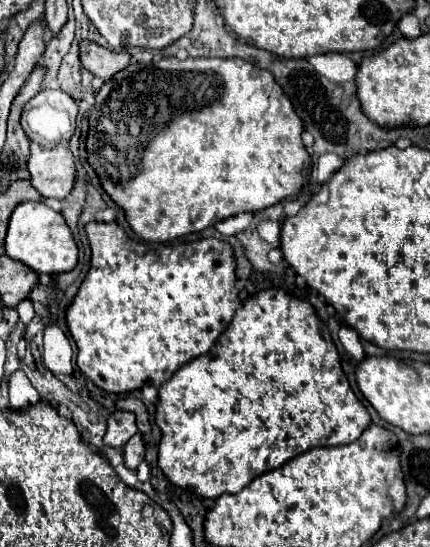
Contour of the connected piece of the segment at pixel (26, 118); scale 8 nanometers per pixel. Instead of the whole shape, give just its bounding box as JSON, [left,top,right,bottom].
[21,90,77,148]

